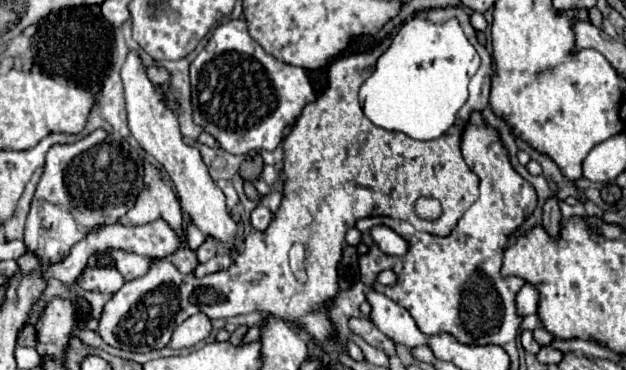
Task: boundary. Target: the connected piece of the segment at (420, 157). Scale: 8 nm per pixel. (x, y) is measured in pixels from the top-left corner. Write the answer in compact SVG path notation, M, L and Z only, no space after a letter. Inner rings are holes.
M389 39L388 44L386 41L382 41L367 52L353 53L350 54L350 56L338 58L338 60L334 60L334 62L330 64L330 68L328 68L328 80L330 80L328 90L326 90L316 102L308 104L308 106L302 110L302 114L300 114L300 118L298 118L300 122L296 120L296 124L292 126L290 134L288 134L286 140L284 140L284 168L282 168L282 174L284 174L286 180L284 180L284 188L282 188L282 202L280 202L280 208L278 208L278 212L274 214L270 226L268 226L264 232L252 232L252 234L244 240L246 248L244 248L244 252L240 252L240 254L234 258L234 264L232 264L228 270L224 270L224 272L214 272L214 274L208 274L208 276L204 276L204 278L196 278L194 272L182 274L182 272L180 272L172 262L168 262L168 260L154 260L152 266L148 268L148 272L146 272L144 276L126 282L126 284L110 298L110 302L106 304L106 310L102 312L100 328L98 328L98 334L104 338L104 342L108 342L110 346L128 350L128 352L150 352L150 350L160 350L160 348L164 348L164 346L170 344L170 336L172 336L172 332L174 332L174 326L182 324L186 318L190 318L192 314L196 314L196 310L204 312L208 318L230 318L230 316L248 314L248 312L258 310L258 312L264 312L264 314L268 312L268 314L274 314L274 316L282 318L284 322L288 322L290 326L298 328L300 332L310 334L312 340L316 340L318 344L324 344L324 342L334 340L334 338L338 336L336 326L334 326L332 318L328 316L328 306L332 304L332 300L334 300L336 294L338 294L338 284L336 284L338 274L336 274L336 268L338 268L338 262L340 262L340 256L342 256L344 234L346 234L348 228L352 228L352 226L356 224L356 220L366 218L366 216L390 216L390 218L406 220L406 222L410 222L416 230L430 232L430 234L436 234L436 236L448 236L448 234L454 230L454 226L458 224L458 220L462 218L462 214L464 214L464 212L474 204L474 200L478 198L478 184L480 184L478 176L466 166L464 158L462 158L462 156L456 156L456 154L451 154L451 152L461 153L460 132L465 125L464 122L461 124L458 122L458 114L456 116L455 124L444 135L436 140L430 140L430 142L422 142L422 140L410 140L410 138L404 140L404 134L402 134L402 132L380 130L380 126L374 126L374 124L364 116L364 112L362 112L362 106L360 106L360 100L358 100L358 90L360 90L360 86L364 84L364 80L366 80L374 71L377 58L385 52L390 42L391 39ZM420 196L434 196L434 198L438 198L438 200L442 202L444 214L440 216L440 220L438 220L436 224L428 224L428 222L424 222L424 220L416 220L416 214L412 212L412 204L414 204ZM296 242L302 244L302 248L304 248L304 264L302 264L302 274L304 274L304 276L302 276L302 282L296 280L296 270L292 270L292 266L290 266L290 248L292 248L292 244L296 244Z

